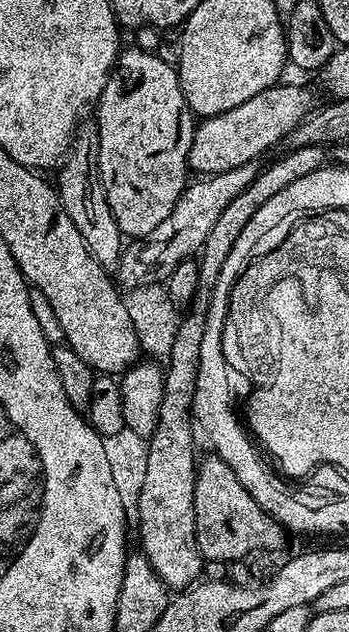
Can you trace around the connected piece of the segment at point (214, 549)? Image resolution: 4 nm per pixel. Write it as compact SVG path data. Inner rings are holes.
M215 455L201 460L196 466L194 483L194 523L196 524L196 542L200 556L205 562L240 561L251 553L260 553L263 549L280 549L284 545L286 530L279 525L238 483L238 475L226 467L223 459Z

